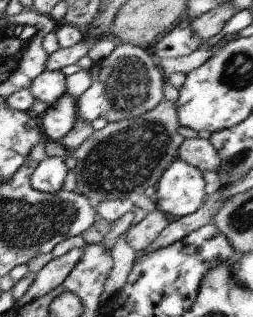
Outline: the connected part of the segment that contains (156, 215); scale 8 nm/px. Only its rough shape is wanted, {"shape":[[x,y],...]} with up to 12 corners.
{"shape":[[155,209],[125,233],[140,253],[170,222]]}

